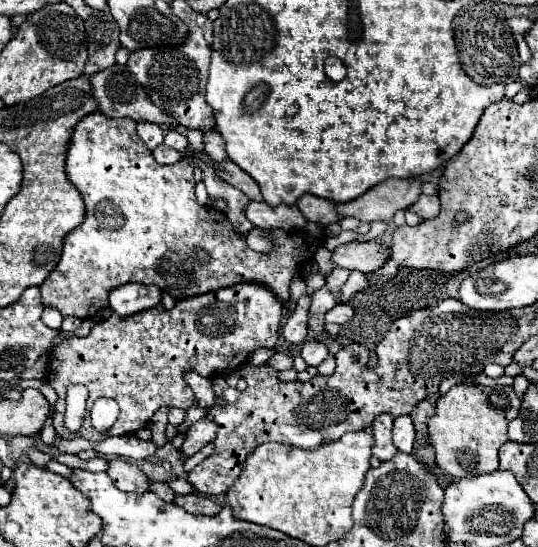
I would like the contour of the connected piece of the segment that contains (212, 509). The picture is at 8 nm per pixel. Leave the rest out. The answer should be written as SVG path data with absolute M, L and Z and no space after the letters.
M192 493L192 495L176 495L176 505L180 505L182 509L186 509L192 515L218 515L222 505L214 503L212 499Z

